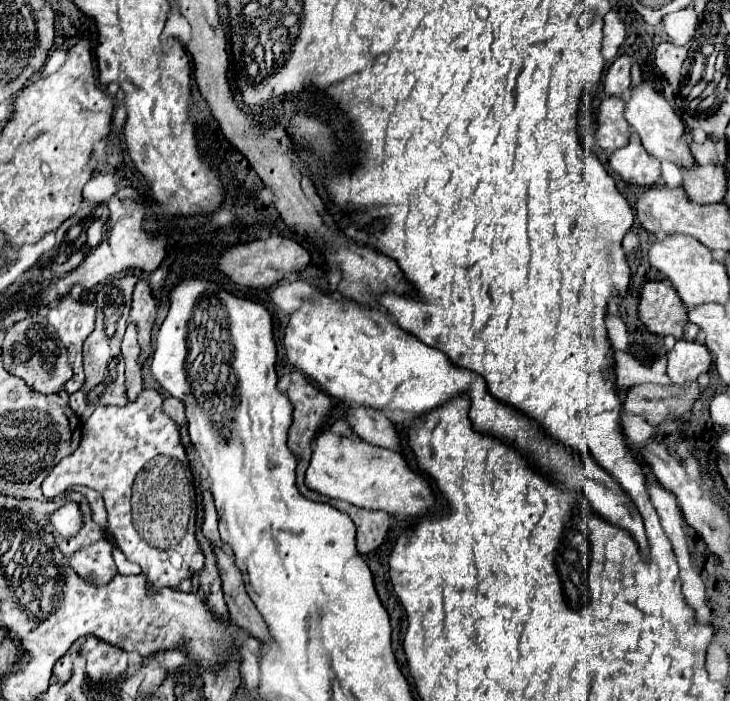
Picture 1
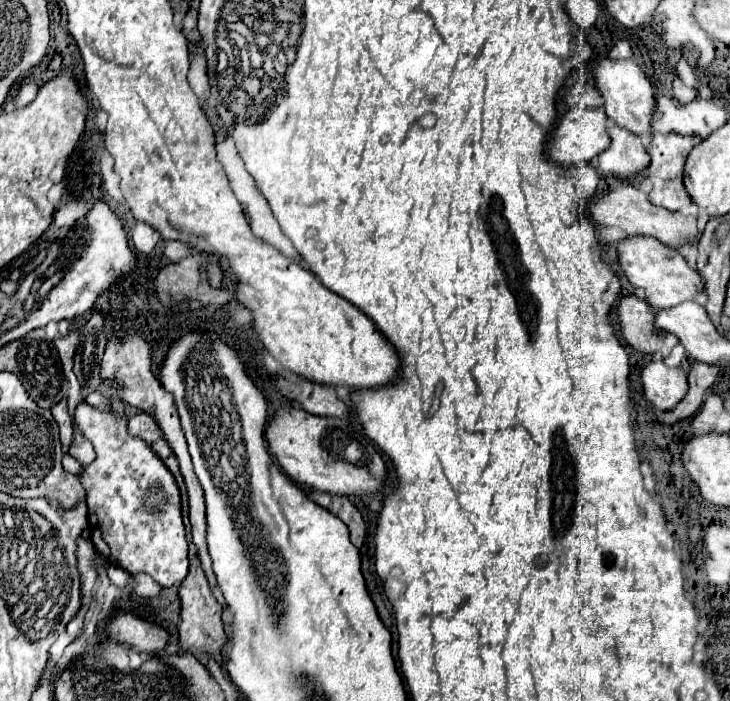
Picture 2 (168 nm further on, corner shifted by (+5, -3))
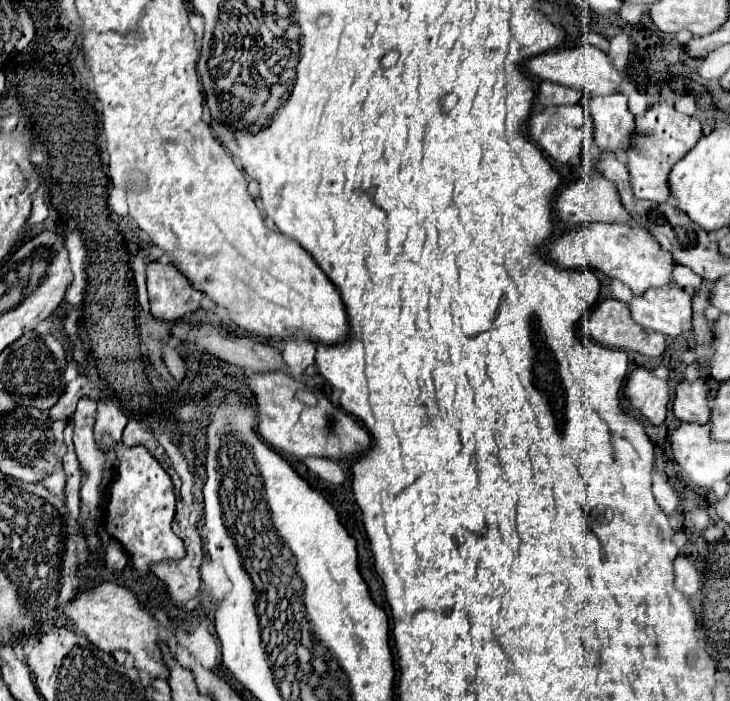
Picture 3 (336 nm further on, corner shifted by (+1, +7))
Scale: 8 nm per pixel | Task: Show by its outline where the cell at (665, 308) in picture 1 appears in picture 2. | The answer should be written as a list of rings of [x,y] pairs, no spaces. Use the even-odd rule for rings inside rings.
[[[634,295],[622,297],[618,303],[618,321],[626,343],[640,353],[670,355],[670,351],[678,345],[674,335],[656,331],[654,315],[644,299]]]

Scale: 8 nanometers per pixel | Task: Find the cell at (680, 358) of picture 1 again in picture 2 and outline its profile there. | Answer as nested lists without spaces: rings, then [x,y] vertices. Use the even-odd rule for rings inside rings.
[[[662,361],[648,363],[640,379],[644,395],[656,411],[672,411],[688,391],[686,375],[678,367],[668,369]]]

